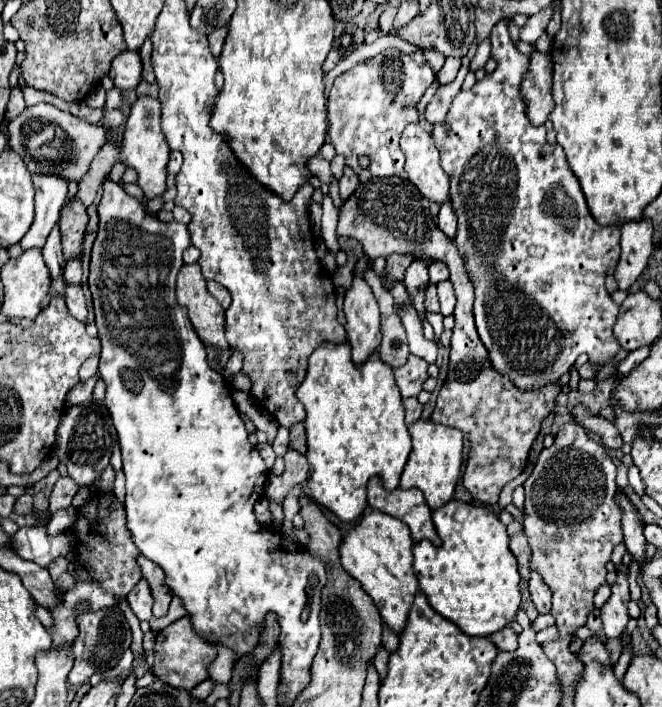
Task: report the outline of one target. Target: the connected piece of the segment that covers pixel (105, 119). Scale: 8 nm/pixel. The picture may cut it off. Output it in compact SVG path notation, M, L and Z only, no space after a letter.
M108 110L103 114L100 125L116 128L126 122L126 116L120 110Z

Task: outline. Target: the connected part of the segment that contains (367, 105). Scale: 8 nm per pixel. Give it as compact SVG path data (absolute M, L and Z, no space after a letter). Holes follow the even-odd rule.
M392 50L390 58L388 52L382 52L366 62L358 62L354 68L334 80L328 96L328 134L336 154L346 158L346 164L358 174L360 182L376 176L404 174L404 154L398 140L408 124L418 122L416 102L422 98L432 80L434 72L424 58L412 58L400 50ZM362 154L370 156L368 168L358 166L358 158Z

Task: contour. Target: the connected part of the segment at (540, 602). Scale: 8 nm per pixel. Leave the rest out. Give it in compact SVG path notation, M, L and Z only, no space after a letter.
M530 572L530 596L532 596L532 602L534 602L534 606L536 606L536 610L540 614L548 614L550 612L552 592L544 584L542 576L538 576L536 572Z

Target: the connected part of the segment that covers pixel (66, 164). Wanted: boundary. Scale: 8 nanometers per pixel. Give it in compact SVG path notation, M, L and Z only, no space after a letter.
M36 104L24 108L24 112L8 124L8 144L14 152L18 152L30 172L46 172L58 174L68 180L80 182L80 178L88 172L90 162L106 142L106 134L102 126L88 124L68 112L54 108L52 104Z

